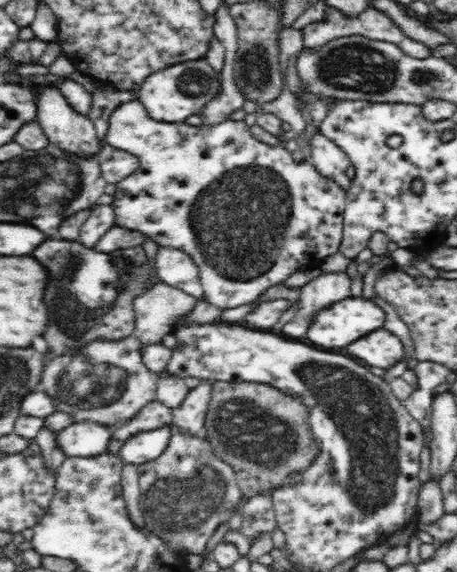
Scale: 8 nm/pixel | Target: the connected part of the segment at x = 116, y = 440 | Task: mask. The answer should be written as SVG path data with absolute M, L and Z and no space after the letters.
M154 399L152 402L148 402L134 418L114 427L106 452L112 455L119 455L122 444L130 436L134 436L134 434L141 433L142 431L154 430L164 425L171 425L172 411L172 408L164 406L159 400Z

